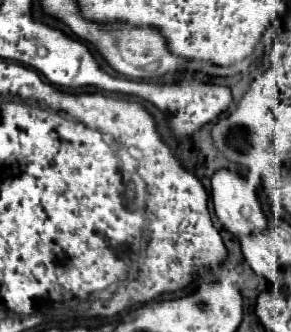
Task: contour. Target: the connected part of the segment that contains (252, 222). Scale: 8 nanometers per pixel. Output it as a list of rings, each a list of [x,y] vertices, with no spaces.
[[[221,169],[213,175],[211,179],[211,195],[213,195],[213,207],[215,207],[215,215],[221,223],[221,227],[225,231],[229,231],[231,235],[235,237],[247,237],[251,233],[263,233],[267,229],[267,217],[259,205],[259,199],[257,199],[257,193],[251,185],[249,179],[233,173],[233,171],[227,171],[227,169]]]

